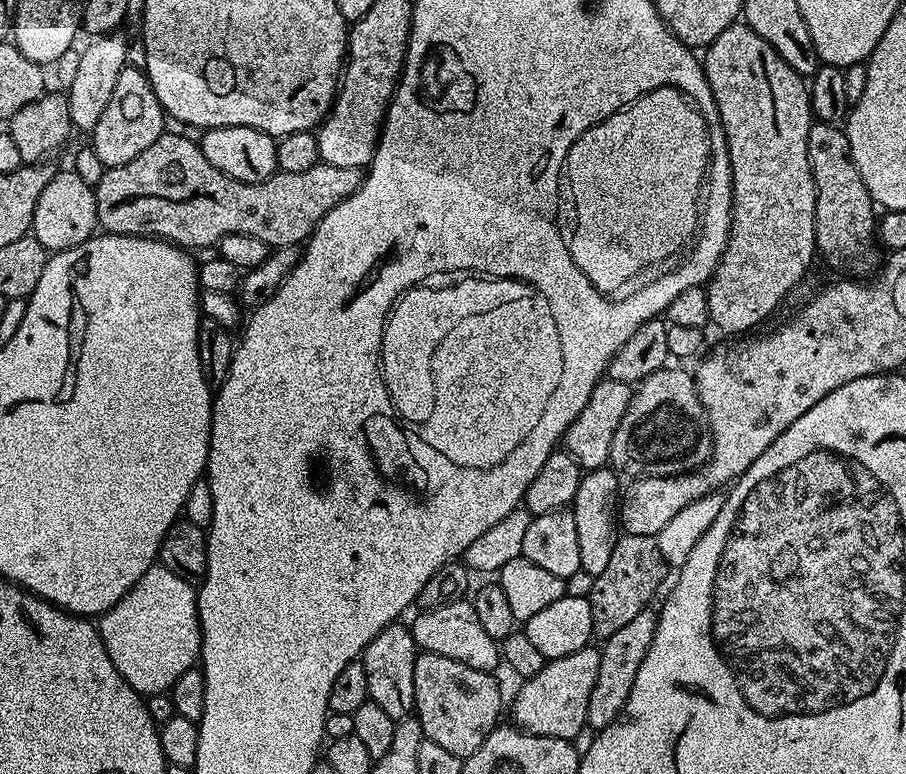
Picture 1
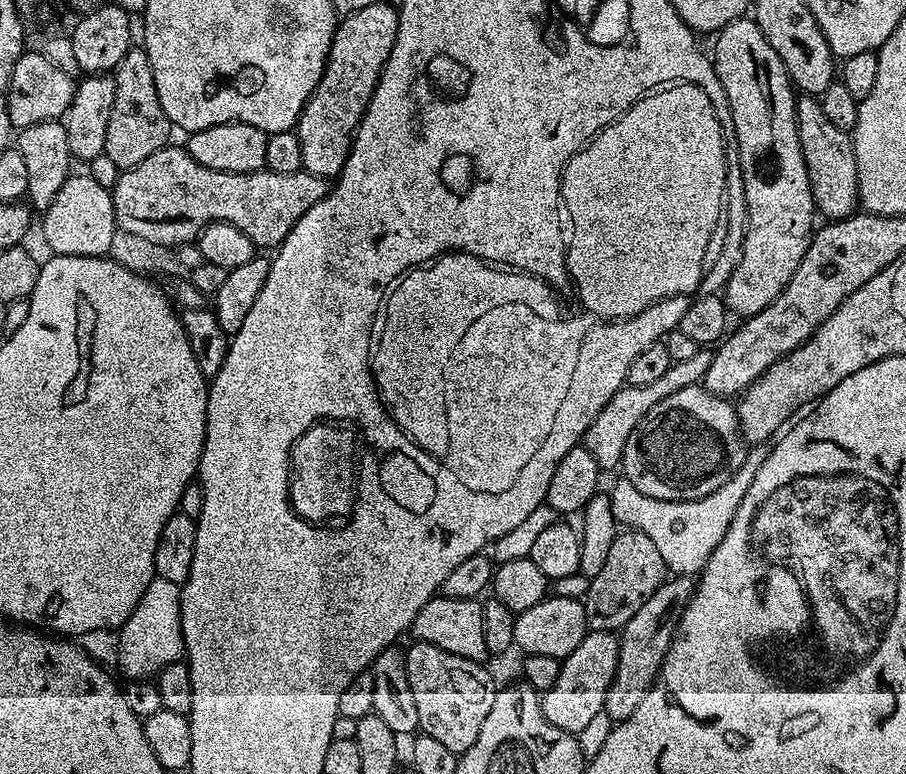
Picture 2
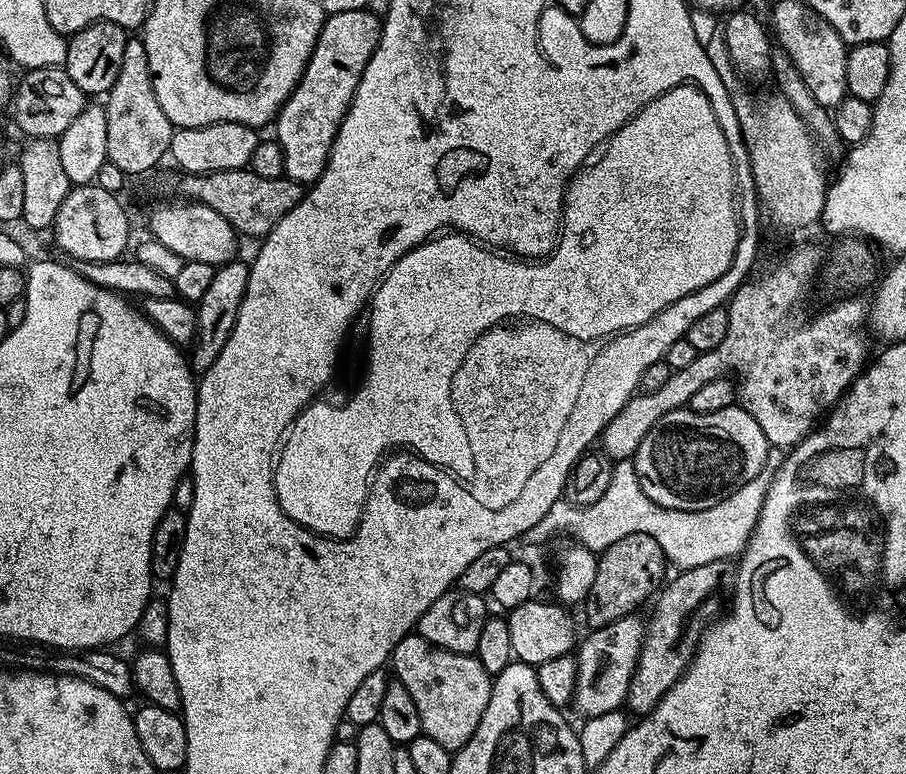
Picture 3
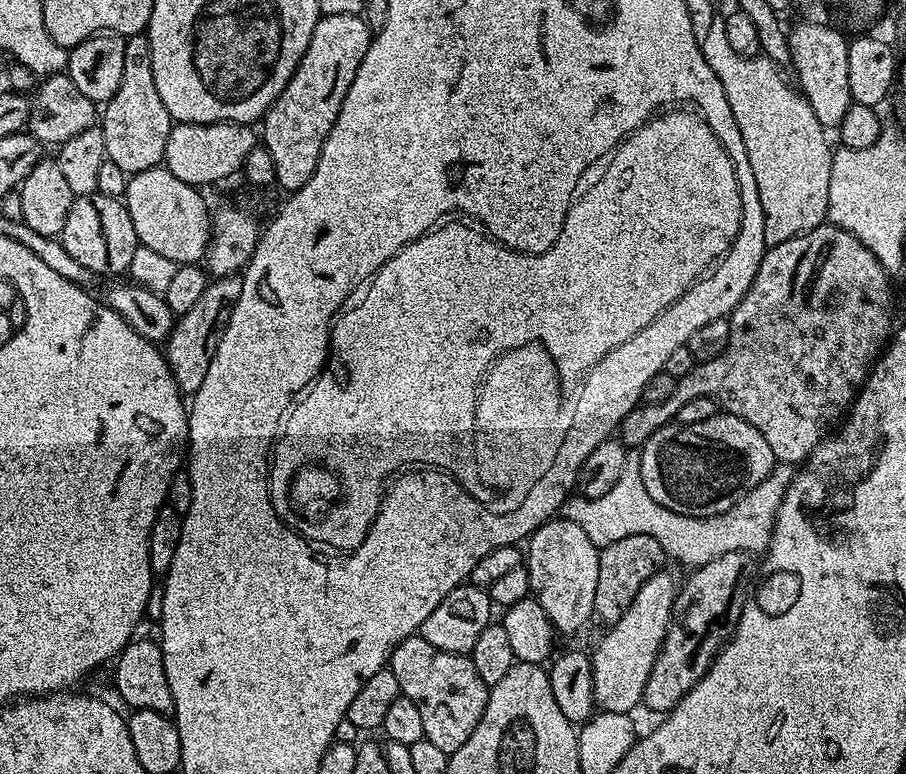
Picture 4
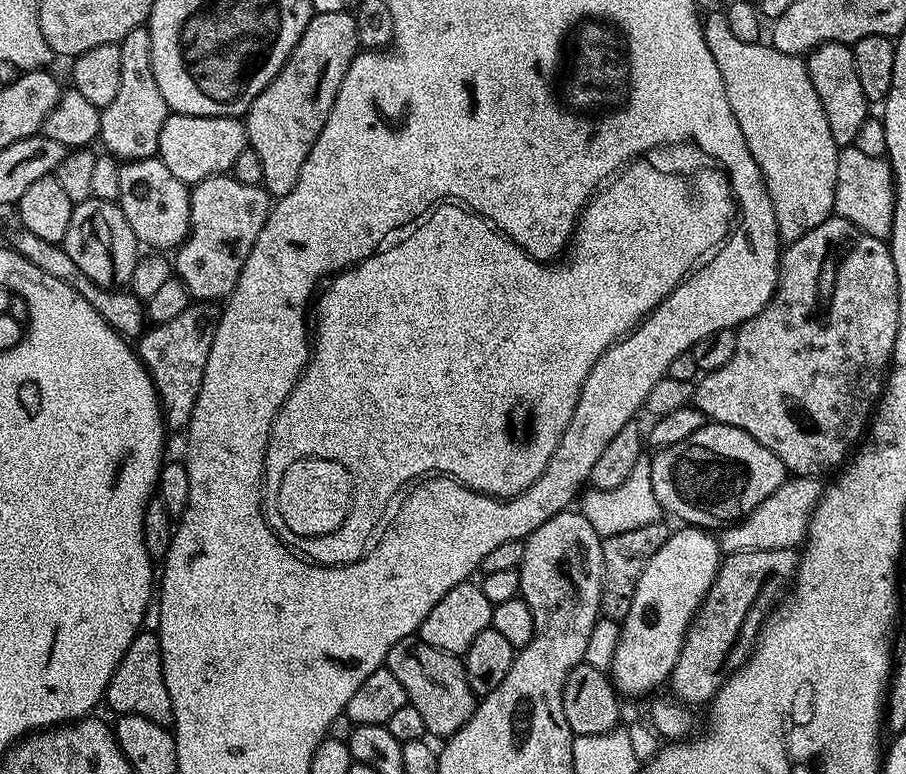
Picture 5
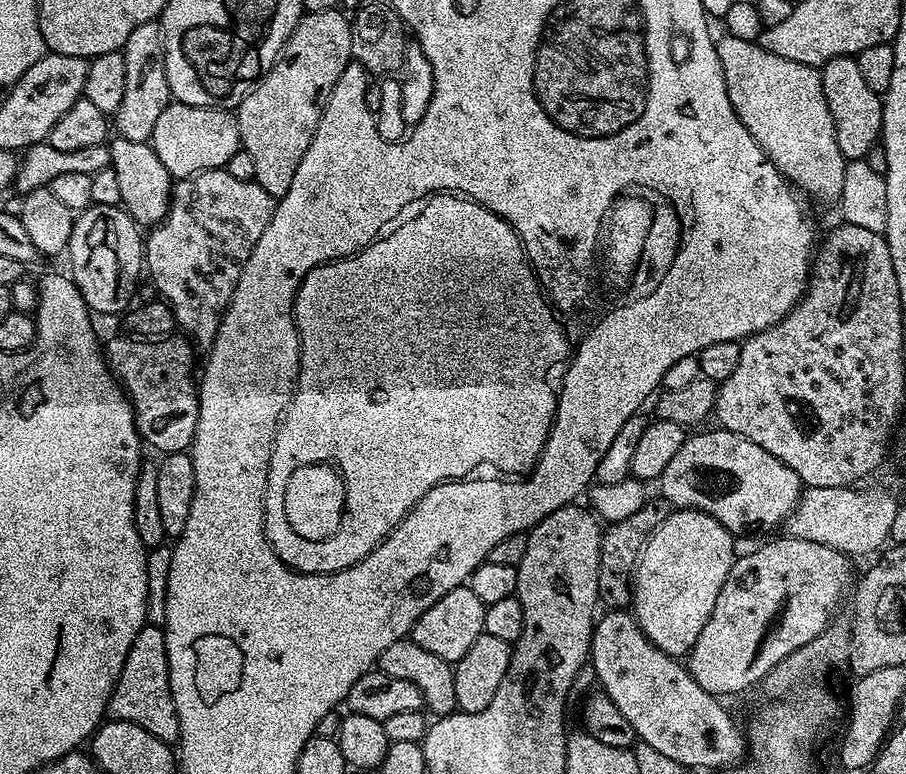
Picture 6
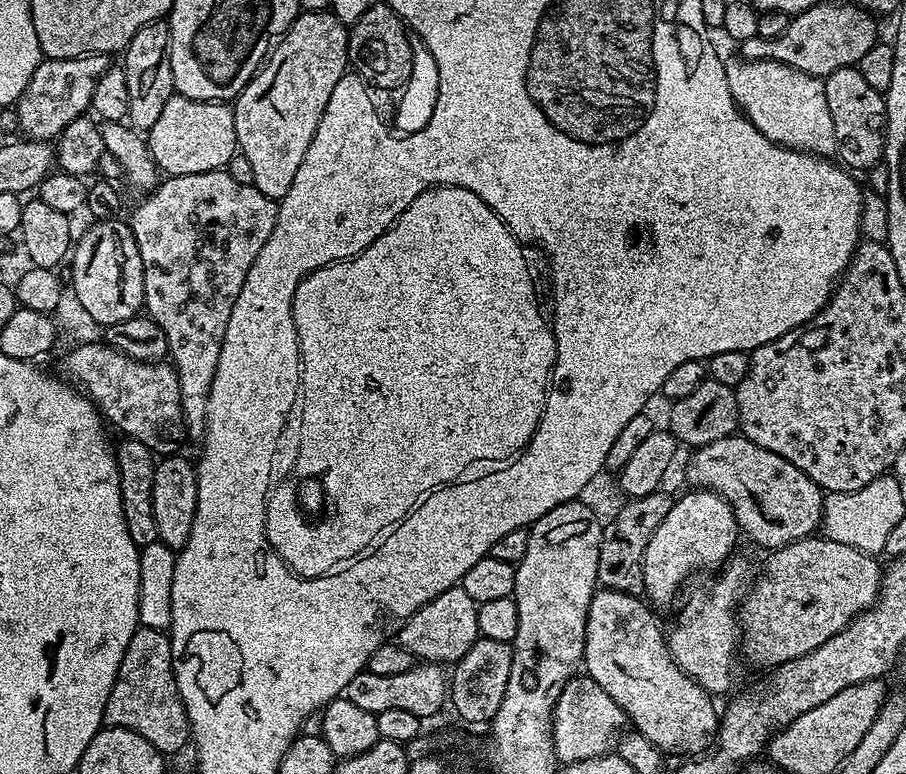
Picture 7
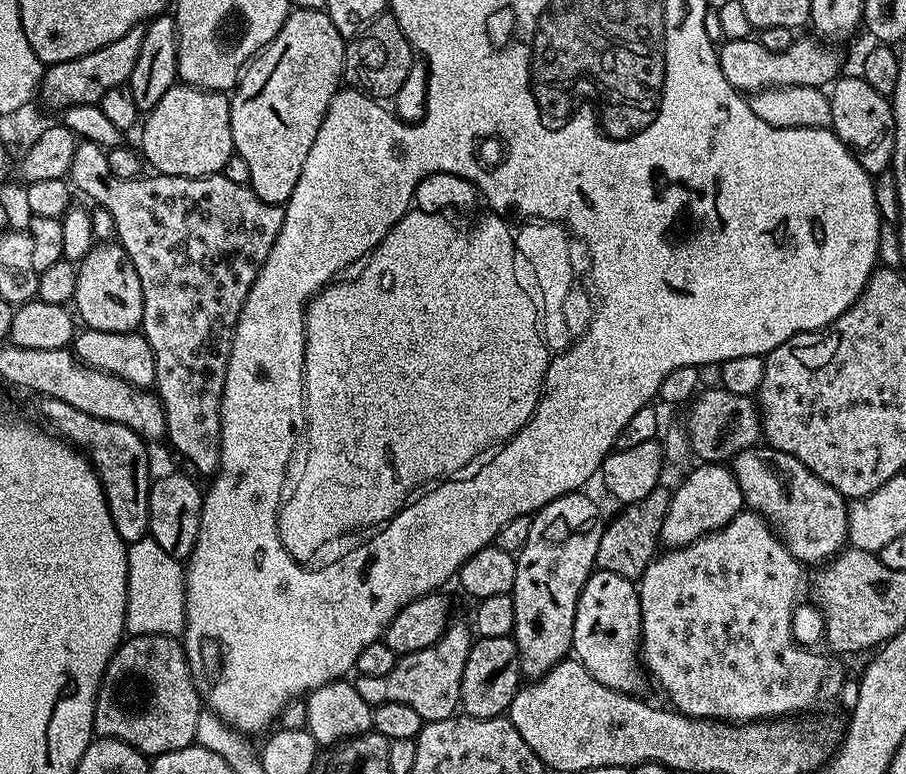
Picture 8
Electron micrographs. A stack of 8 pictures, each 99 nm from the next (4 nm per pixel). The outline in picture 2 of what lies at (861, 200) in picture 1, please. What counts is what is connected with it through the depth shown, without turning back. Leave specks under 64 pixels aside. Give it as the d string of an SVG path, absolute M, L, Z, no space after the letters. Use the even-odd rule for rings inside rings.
M807 94L801 95L796 101L796 125L804 151L806 170L812 183L812 203L815 211L819 215L821 212L828 216L824 218L829 221L844 220L853 215L860 204L860 187L851 135L832 125L830 118L826 118L826 113L822 111L819 99Z

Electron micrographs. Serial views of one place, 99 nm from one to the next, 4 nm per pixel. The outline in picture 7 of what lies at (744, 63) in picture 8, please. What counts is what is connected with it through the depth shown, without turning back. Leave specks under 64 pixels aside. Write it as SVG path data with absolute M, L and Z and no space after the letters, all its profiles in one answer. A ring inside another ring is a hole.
M817 2L804 12L797 12L789 19L786 30L778 38L755 36L739 41L739 55L745 60L773 60L811 76L826 77L839 68L859 65L862 54L878 43L873 13L859 8L855 2L824 4Z

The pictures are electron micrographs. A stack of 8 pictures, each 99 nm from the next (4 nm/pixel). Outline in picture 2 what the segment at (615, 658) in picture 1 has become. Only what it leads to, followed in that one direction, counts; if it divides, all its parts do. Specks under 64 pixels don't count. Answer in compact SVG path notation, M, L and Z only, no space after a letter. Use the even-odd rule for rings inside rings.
M673 575L658 590L654 590L654 594L650 594L650 598L646 598L644 605L638 609L638 614L634 614L634 618L630 618L630 622L619 629L618 666L604 699L604 713L614 722L630 718L630 714L634 714L634 709L638 707L638 702L646 698L650 686L655 684L670 643L669 637L664 637L664 615L675 604L680 606L691 600L693 591L693 577Z

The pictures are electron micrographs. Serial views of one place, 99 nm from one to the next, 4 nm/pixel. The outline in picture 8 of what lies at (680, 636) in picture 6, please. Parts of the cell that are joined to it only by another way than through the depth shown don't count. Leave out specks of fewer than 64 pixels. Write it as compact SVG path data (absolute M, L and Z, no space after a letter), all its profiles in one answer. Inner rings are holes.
M700 462L697 468L684 480L680 489L672 492L670 510L666 510L666 522L662 522L661 541L668 548L681 548L708 532L725 528L746 505L744 495L738 486L738 478L731 467L724 462Z

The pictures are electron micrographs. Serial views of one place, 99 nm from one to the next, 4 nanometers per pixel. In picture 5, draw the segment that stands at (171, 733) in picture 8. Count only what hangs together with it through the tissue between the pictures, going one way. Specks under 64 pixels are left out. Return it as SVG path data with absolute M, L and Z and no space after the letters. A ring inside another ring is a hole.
M142 630L130 642L130 650L122 654L122 662L118 662L108 683L106 704L120 716L141 716L155 724L172 724L172 699L166 690L160 637L155 631Z

